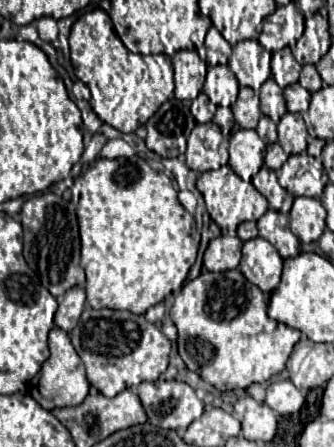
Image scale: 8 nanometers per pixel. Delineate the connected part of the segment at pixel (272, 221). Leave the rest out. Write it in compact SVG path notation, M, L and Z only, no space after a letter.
M268 209L258 219L258 231L260 231L260 237L264 237L276 247L282 259L296 257L300 253L300 241L288 227L288 215Z

